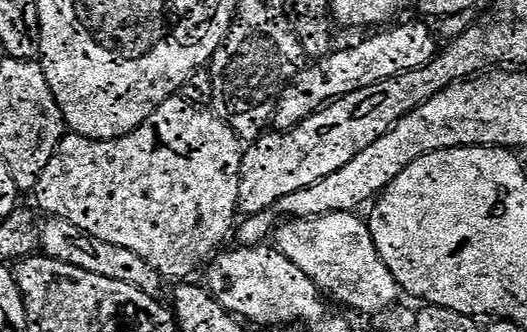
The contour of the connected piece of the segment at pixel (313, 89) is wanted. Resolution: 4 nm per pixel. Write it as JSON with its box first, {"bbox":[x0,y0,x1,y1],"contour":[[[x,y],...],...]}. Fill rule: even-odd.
{"bbox":[276,21,436,127],"contour":[[[408,21],[390,28],[379,30],[375,32],[378,34],[352,47],[337,48],[328,56],[315,60],[311,64],[312,67],[308,65],[300,69],[295,80],[282,89],[276,102],[278,120],[284,124],[281,126],[295,127],[308,116],[331,101],[350,93],[351,90],[363,89],[374,82],[397,76],[396,61],[404,61],[406,62],[404,64],[410,67],[421,67],[431,60],[436,43],[430,39],[430,29],[426,24],[420,21]]]}

